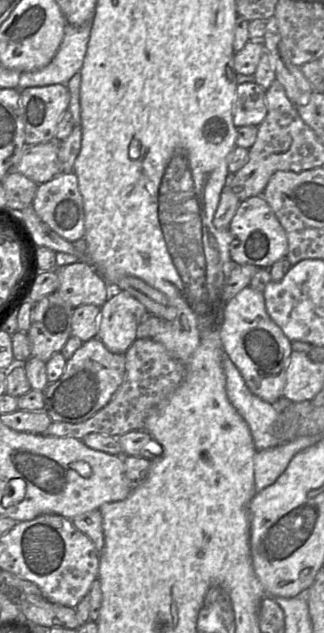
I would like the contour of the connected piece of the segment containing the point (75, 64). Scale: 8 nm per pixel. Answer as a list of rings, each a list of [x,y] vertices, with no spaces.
[[[66,22],[64,36],[54,58],[39,70],[21,72],[18,89],[53,84],[67,86],[69,80],[82,68],[91,26],[92,22],[82,26],[73,26]]]

